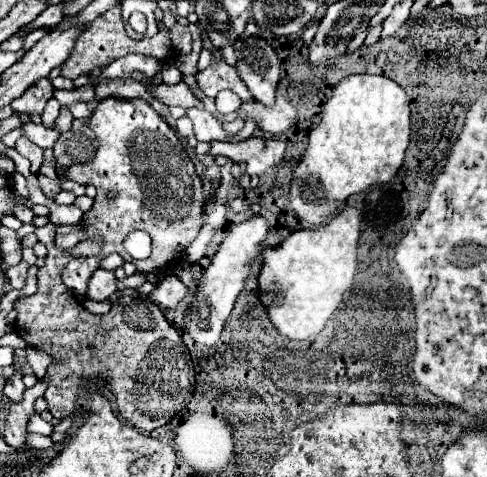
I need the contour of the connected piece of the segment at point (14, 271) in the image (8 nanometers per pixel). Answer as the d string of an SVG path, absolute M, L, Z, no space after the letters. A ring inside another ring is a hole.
M20 261L16 267L10 267L6 271L6 277L8 277L8 283L12 285L12 289L22 289L26 285L26 275L28 275L28 263L26 261Z

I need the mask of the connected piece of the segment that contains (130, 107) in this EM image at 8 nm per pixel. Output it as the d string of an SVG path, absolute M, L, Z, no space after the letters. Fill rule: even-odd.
M108 97L98 103L86 125L96 133L100 147L92 161L68 167L68 179L82 185L94 185L98 195L92 209L84 213L80 221L82 229L70 235L56 235L56 247L68 251L82 241L82 237L92 237L94 233L102 235L104 245L98 257L72 259L64 267L62 281L74 295L86 295L88 279L110 253L122 255L122 259L134 263L140 273L174 267L186 247L200 233L206 203L202 179L196 175L188 151L170 125L144 99ZM108 191L116 191L114 201L106 199ZM134 229L142 229L152 237L152 255L144 261L132 259L122 247L124 237Z

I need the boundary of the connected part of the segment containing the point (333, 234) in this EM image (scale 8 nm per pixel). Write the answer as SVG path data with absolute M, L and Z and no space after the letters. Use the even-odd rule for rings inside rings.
M346 207L328 225L296 231L278 249L262 253L264 265L258 275L260 301L268 309L278 333L292 341L306 341L322 329L328 329L328 317L338 313L344 294L352 289L358 267L358 239L360 213L354 207Z

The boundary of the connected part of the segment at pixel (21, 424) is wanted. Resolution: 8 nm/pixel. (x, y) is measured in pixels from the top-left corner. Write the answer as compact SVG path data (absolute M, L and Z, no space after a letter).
M38 381L34 387L24 391L24 399L22 403L10 405L8 407L8 417L6 417L6 431L4 431L4 441L14 447L20 449L26 445L30 433L28 433L28 421L30 417L36 413L34 411L34 401L38 397L42 397L46 391L44 381Z

